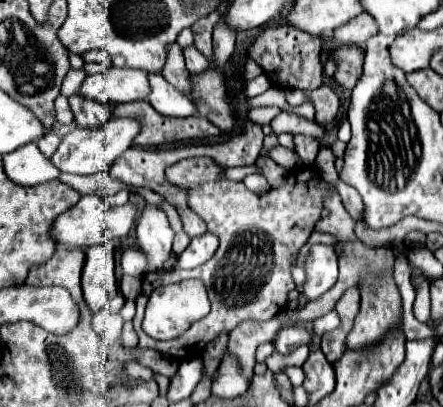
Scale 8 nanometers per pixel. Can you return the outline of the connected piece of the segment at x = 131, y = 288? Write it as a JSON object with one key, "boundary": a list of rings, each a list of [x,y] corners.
{"boundary":[[[124,275],[120,281],[120,291],[128,301],[136,301],[136,297],[142,293],[142,281],[138,277]]]}

